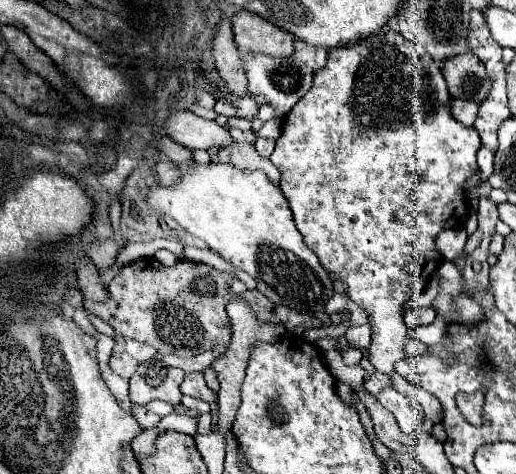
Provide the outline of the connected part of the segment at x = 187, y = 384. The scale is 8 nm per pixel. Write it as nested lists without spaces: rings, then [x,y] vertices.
[[[190,373],[184,377],[182,385],[180,385],[180,391],[184,395],[190,395],[190,397],[196,397],[196,399],[202,399],[206,401],[211,408],[212,415],[212,430],[216,430],[218,421],[218,395],[206,385],[204,381],[204,373]]]

